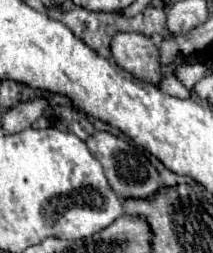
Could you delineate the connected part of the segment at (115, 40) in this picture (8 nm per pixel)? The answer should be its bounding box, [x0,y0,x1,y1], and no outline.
[112,33,162,85]

